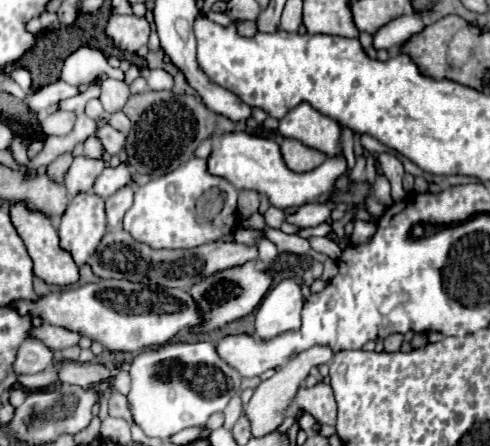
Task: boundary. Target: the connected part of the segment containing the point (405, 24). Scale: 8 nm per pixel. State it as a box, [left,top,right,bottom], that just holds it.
[373,14,424,52]

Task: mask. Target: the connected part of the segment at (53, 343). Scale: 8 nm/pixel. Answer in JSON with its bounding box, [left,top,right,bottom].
[32,324,82,352]

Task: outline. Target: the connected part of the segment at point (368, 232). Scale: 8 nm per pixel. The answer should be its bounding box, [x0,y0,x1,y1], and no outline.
[352,220,376,244]

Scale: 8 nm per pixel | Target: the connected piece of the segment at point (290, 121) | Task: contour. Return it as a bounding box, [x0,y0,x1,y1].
[280,102,342,158]

